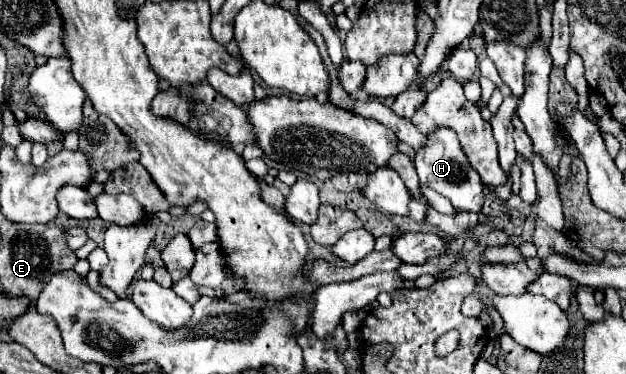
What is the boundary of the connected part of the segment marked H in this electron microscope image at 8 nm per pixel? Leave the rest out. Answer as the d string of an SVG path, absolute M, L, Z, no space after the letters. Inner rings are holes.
M435 128L431 136L427 136L427 142L423 144L423 148L415 152L415 168L417 168L421 184L449 198L457 210L481 212L483 182L479 178L479 172L475 172L471 164L467 164L467 156L463 156L459 138L455 136L455 132L451 132L451 128Z

